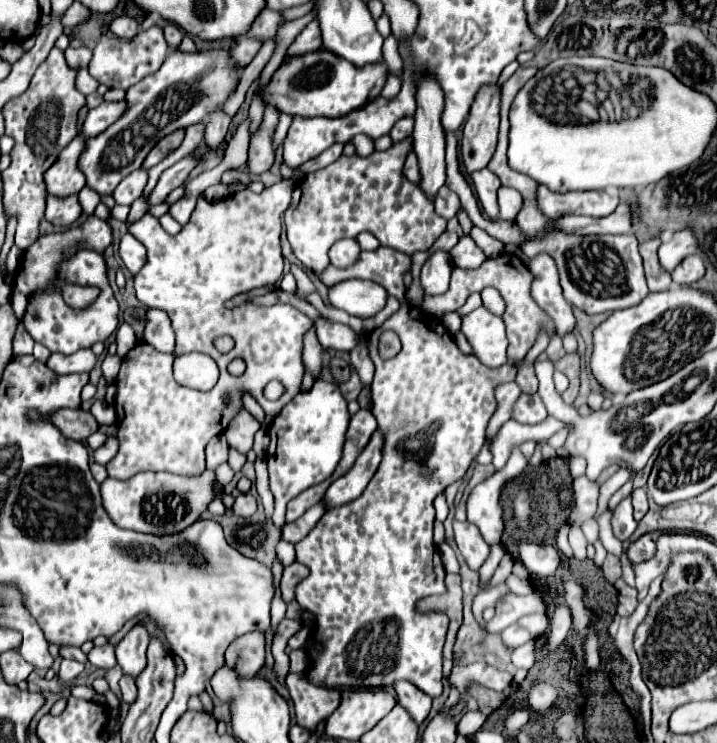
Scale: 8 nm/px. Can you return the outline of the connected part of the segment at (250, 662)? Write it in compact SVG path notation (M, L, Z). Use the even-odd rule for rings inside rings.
M250 632L232 640L226 650L226 666L244 680L254 678L264 666L264 634Z

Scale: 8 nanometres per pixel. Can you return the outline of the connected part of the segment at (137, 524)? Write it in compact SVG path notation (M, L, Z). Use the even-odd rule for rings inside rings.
M204 470L200 476L186 478L168 472L138 472L128 480L106 478L102 488L102 504L112 522L120 528L148 532L148 534L176 534L196 522L200 514L214 500L214 490L220 486L214 480L212 470Z

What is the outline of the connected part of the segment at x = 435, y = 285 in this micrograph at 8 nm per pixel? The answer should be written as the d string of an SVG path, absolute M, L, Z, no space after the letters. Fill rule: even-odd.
M434 252L422 266L420 286L424 294L444 294L450 284L452 258L448 252Z

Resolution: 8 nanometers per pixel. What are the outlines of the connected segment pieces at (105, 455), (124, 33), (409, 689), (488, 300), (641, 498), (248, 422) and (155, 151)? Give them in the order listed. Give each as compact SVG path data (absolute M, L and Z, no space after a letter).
M108 436L108 440L104 442L104 446L100 446L96 452L94 452L94 460L98 464L108 464L118 452L118 438L116 436Z
M118 16L118 18L112 20L112 24L108 28L118 38L128 38L130 40L138 34L138 20L130 18L130 16Z
M404 680L394 682L394 690L396 690L396 694L398 694L400 706L404 706L418 724L422 724L422 720L424 720L424 718L428 716L428 712L430 712L432 698L430 698L428 694L420 692L416 686L412 686L412 682L404 682Z
M490 286L482 290L482 304L494 314L498 314L498 310L504 310L504 300L500 298L500 292L492 290Z
M644 488L632 490L632 504L634 504L634 520L640 522L648 512L648 498L646 498Z
M240 410L240 414L236 418L232 418L232 422L228 424L224 436L230 444L230 448L248 454L252 450L254 444L254 434L260 430L260 424L256 418L252 418L246 410Z
M176 130L176 134L168 134L168 138L162 138L162 140L152 148L152 152L150 152L148 158L144 160L142 168L152 168L152 166L156 166L160 160L164 160L172 150L176 150L176 148L182 144L184 134L186 134L186 130Z

